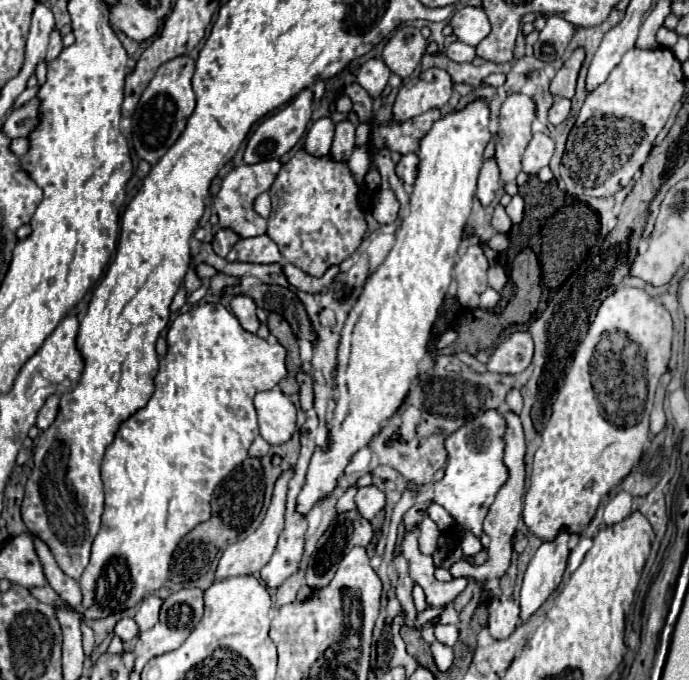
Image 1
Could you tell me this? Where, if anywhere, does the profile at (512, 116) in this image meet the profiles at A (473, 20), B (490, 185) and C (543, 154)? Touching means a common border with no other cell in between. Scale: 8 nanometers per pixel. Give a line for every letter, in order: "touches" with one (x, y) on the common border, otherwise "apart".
A: apart
B: touches (498, 169)
C: touches (523, 154)

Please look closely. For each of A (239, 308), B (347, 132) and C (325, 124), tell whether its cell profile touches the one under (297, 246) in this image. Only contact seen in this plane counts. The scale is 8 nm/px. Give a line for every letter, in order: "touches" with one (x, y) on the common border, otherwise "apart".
A: apart
B: touches (336, 158)
C: touches (314, 154)

